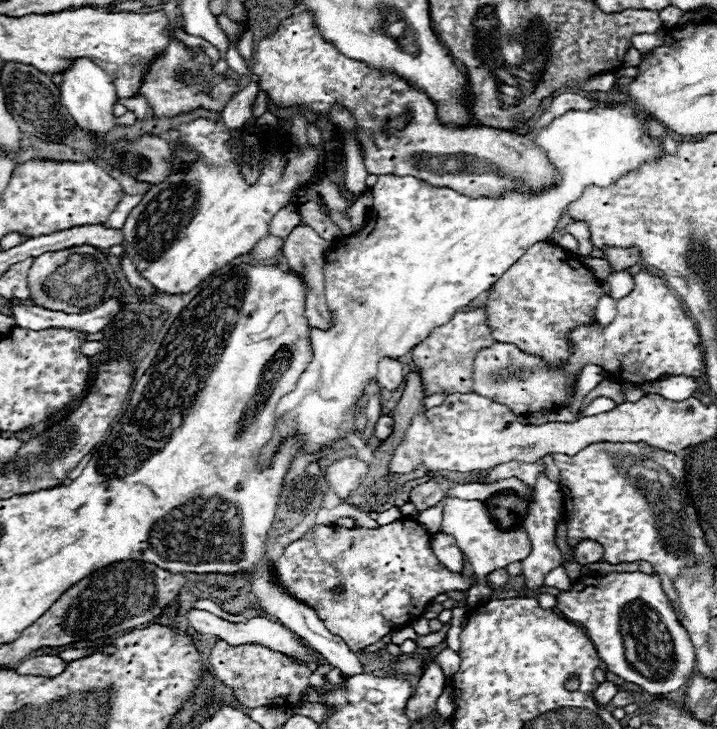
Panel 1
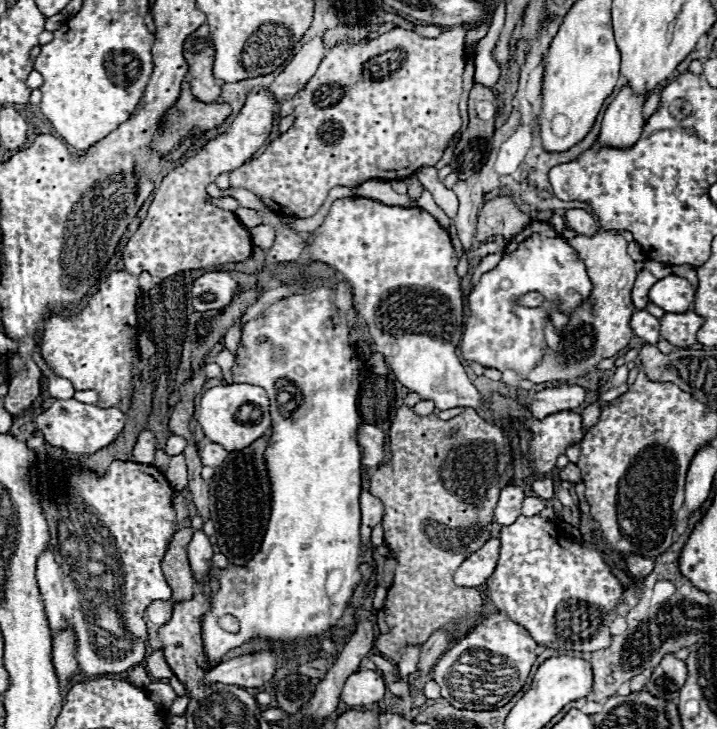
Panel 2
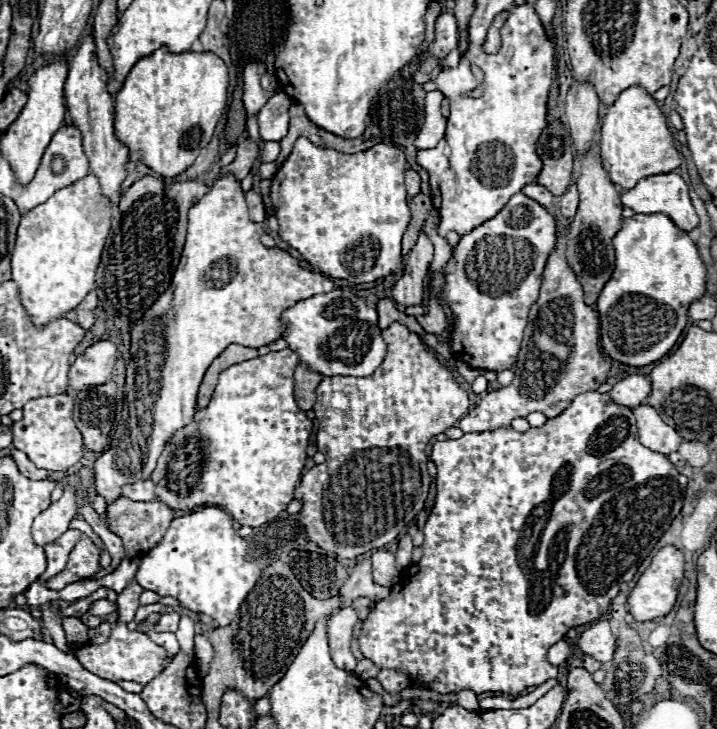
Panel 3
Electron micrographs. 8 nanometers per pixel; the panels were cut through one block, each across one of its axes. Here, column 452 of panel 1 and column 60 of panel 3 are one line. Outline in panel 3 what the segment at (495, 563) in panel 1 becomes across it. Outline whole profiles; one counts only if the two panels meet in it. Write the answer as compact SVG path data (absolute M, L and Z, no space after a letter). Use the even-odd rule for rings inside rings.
M64 486L64 494L58 502L48 506L40 516L36 516L32 524L32 538L36 546L54 544L68 528L76 516L76 494L72 486Z

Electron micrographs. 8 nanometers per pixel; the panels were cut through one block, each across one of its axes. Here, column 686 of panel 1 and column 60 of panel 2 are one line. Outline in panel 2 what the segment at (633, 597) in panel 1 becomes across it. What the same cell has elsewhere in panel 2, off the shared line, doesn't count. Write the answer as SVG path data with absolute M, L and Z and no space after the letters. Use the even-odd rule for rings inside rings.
M70 630L54 634L52 662L54 662L56 674L60 680L68 680L78 668L78 662L74 658L74 642L76 642L74 632L70 632Z

